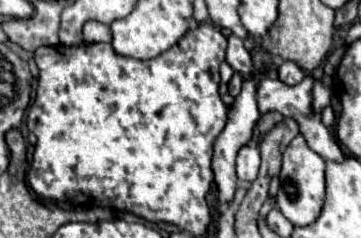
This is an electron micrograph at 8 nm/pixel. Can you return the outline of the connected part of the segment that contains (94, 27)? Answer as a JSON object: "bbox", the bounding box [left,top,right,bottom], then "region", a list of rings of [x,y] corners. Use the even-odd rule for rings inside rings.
{"bbox":[82,21,110,43],"region":[[[86,21],[82,33],[84,33],[84,41],[88,43],[100,43],[100,41],[108,43],[110,41],[110,27],[98,21]]]}

